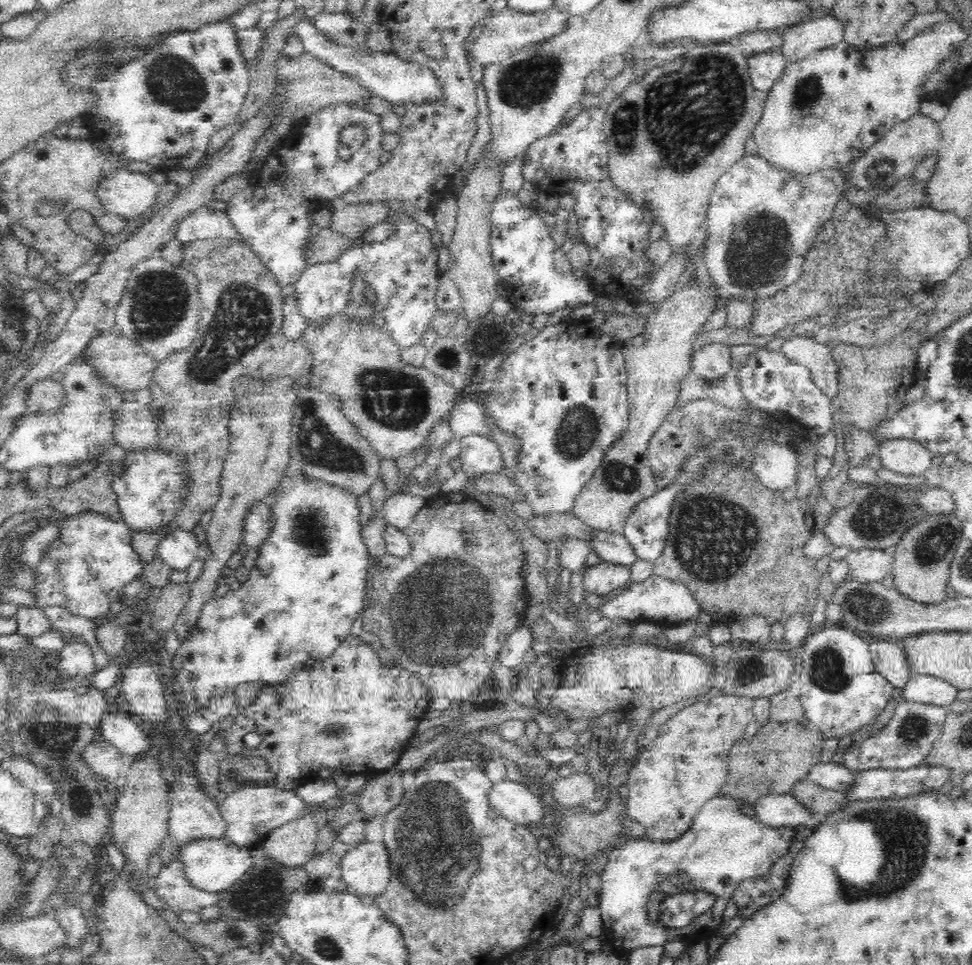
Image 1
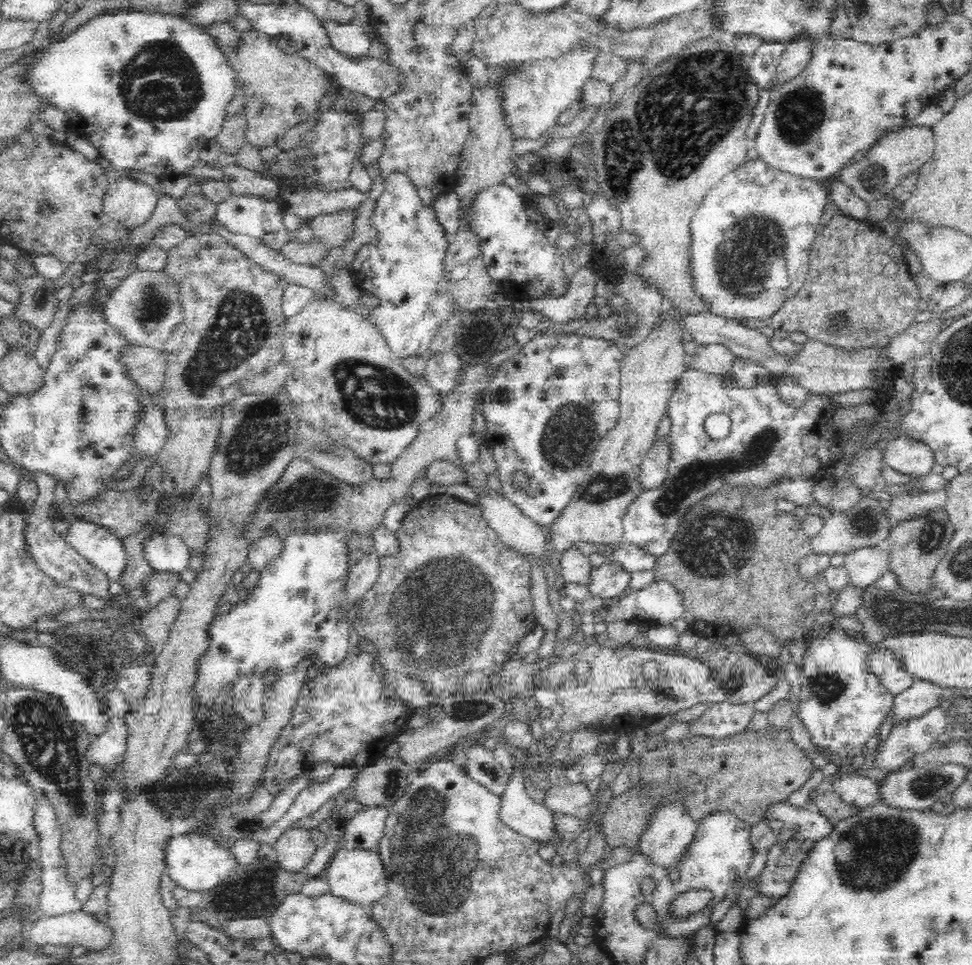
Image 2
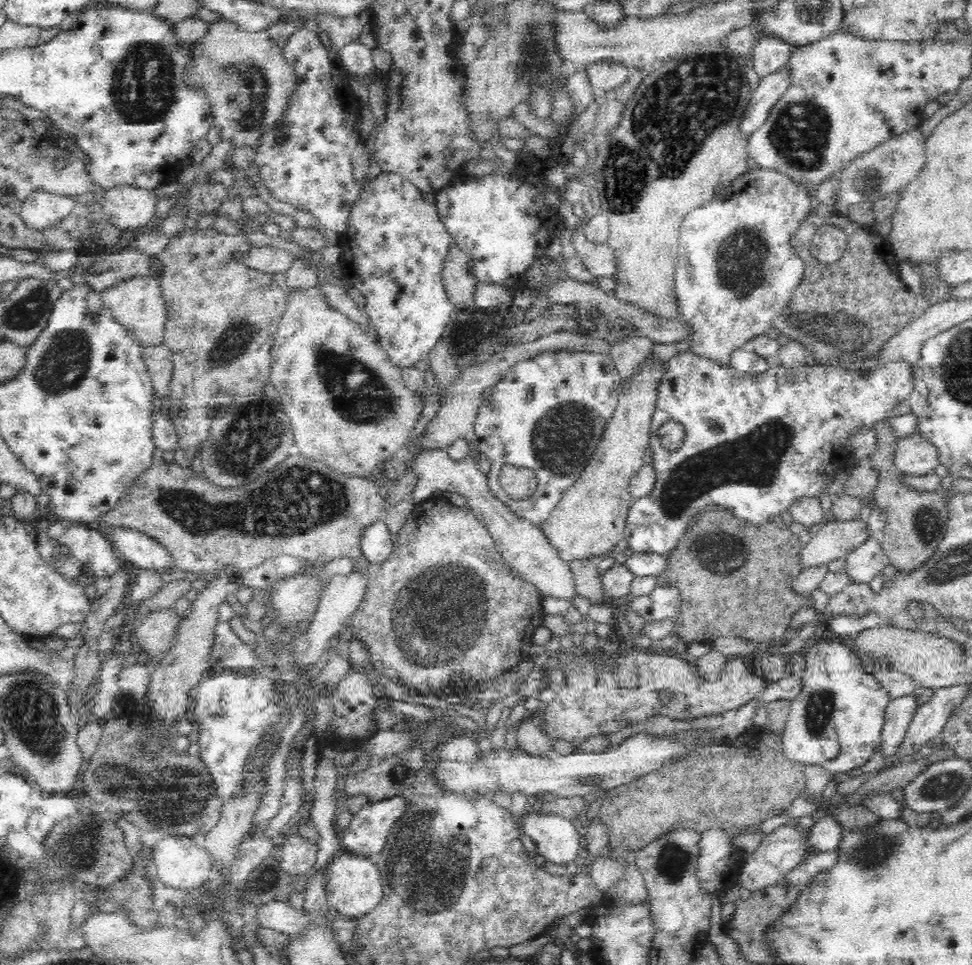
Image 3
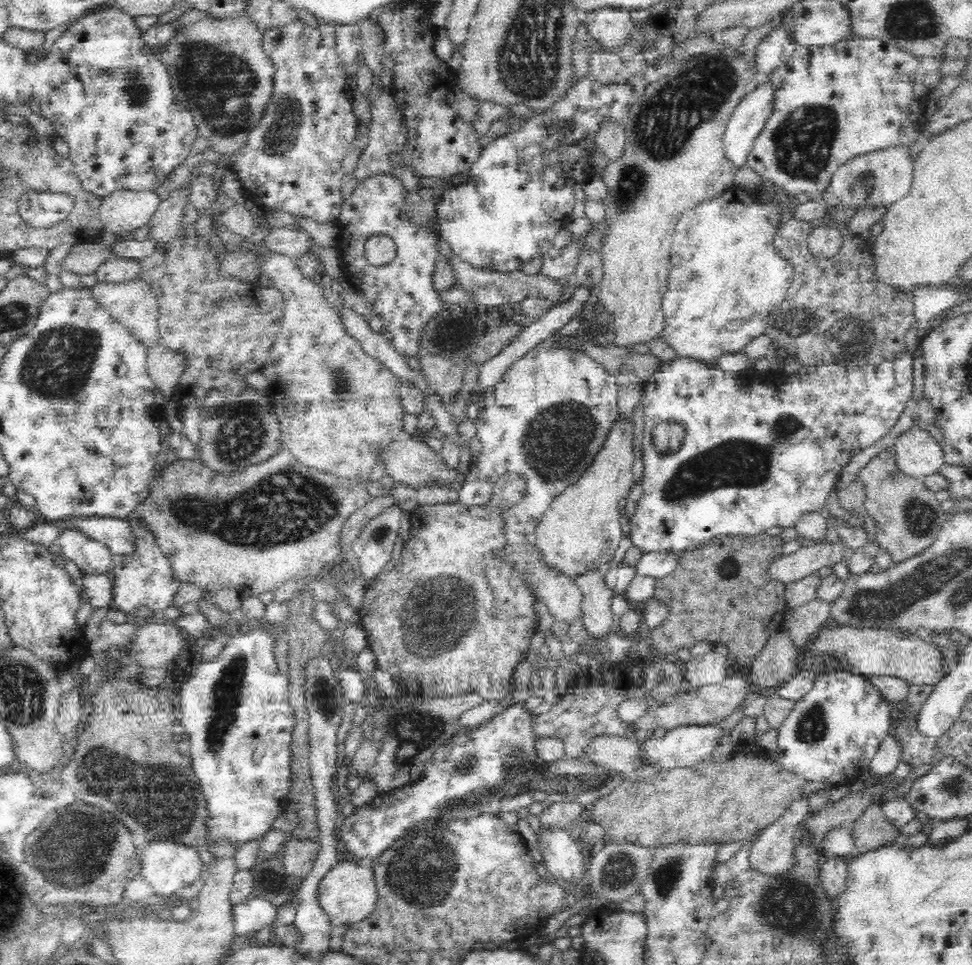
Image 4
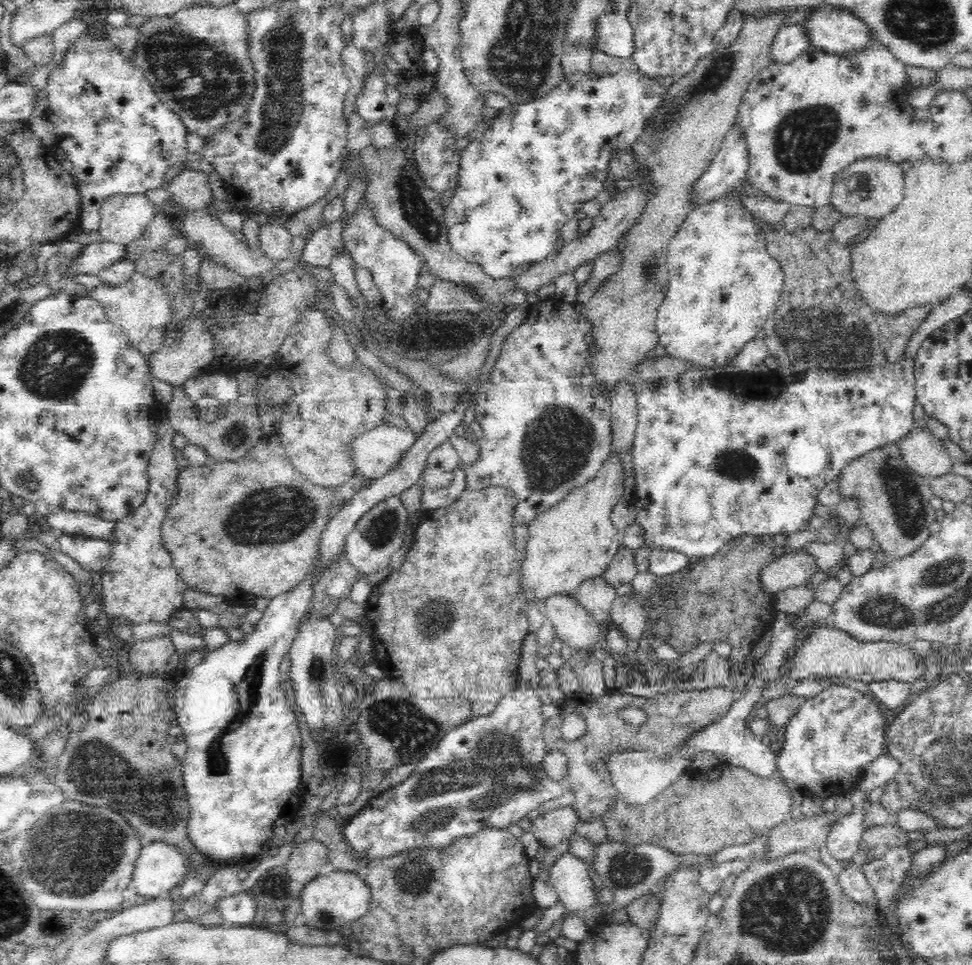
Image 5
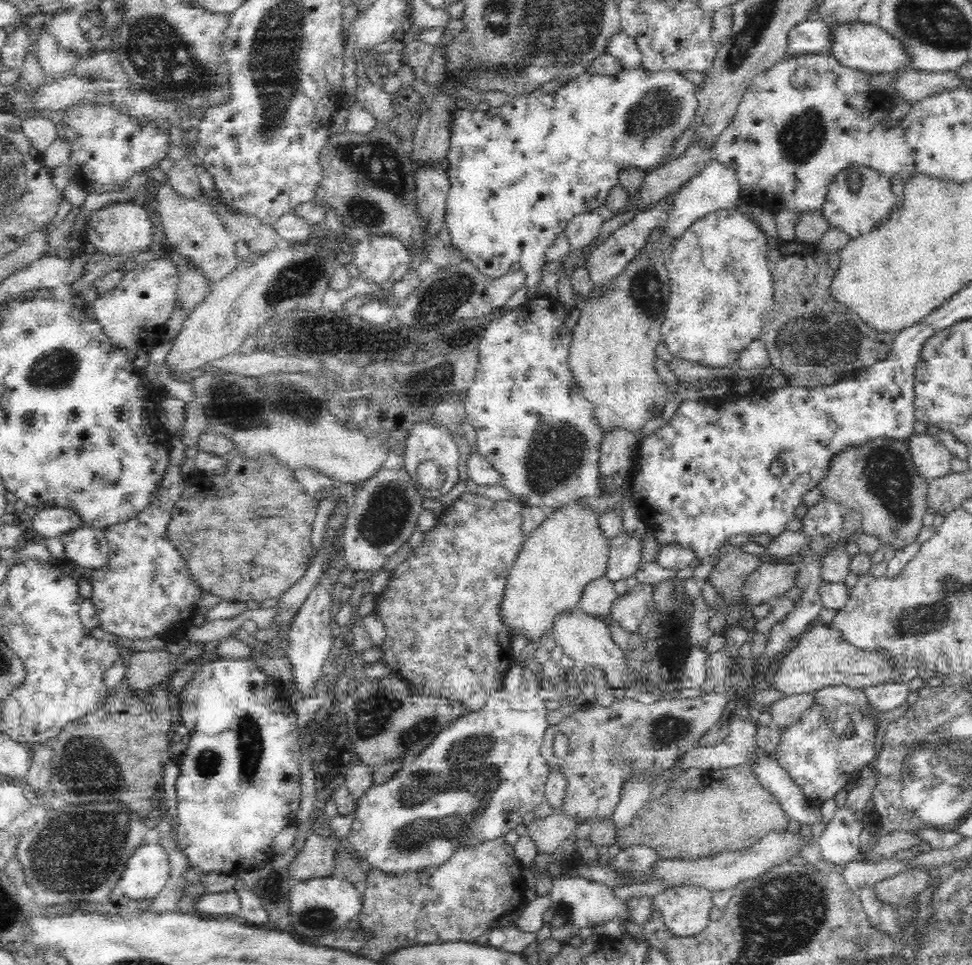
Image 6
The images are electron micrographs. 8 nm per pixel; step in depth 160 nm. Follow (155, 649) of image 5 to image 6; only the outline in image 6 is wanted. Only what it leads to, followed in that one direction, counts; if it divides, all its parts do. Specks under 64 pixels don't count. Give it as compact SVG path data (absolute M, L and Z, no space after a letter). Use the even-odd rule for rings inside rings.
M167 648L160 650L144 650L134 653L129 660L129 666L126 669L124 683L133 689L144 689L153 687L155 684L167 682L173 673L172 653Z

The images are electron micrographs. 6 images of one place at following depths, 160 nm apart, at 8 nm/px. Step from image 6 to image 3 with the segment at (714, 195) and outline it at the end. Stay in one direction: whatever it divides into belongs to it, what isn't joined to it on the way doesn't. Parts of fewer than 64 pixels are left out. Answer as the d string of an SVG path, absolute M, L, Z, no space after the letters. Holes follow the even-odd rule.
M784 65L780 70L762 77L754 90L746 114L740 122L740 129L750 136L768 118L770 109L776 104L792 85L790 65Z

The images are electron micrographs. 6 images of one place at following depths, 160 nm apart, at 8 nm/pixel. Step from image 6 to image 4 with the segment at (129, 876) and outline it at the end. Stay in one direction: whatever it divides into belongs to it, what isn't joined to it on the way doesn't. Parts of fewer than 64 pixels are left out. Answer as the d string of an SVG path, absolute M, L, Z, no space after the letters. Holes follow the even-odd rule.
M149 841L140 851L142 865L140 874L151 885L154 894L170 899L178 897L184 888L202 878L204 862L200 860L198 853L196 848L176 841Z

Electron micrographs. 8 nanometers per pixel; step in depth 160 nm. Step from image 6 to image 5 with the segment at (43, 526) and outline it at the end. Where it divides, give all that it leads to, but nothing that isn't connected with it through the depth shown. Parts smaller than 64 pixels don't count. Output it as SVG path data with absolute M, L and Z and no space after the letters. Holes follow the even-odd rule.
M56 512L56 514L50 514L50 516L44 517L44 520L50 528L60 530L61 534L86 535L88 537L110 541L114 540L114 532L116 532L116 521L104 520L85 512Z

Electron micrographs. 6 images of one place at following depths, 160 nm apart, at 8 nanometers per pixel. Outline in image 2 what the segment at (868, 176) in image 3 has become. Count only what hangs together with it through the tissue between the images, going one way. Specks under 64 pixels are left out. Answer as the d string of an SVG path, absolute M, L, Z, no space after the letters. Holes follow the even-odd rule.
M926 126L898 128L882 136L865 156L860 156L843 168L840 174L845 184L858 197L864 200L889 194L896 185L911 172L918 171L923 164L932 158L935 151L933 129Z

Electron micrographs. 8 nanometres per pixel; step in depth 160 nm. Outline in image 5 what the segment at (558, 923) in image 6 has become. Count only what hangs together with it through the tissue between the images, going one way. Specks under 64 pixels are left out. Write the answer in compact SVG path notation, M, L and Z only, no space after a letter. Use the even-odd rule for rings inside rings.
M568 850L553 862L548 871L548 882L554 886L559 900L567 905L568 914L582 914L594 904L599 904L596 888L584 859Z

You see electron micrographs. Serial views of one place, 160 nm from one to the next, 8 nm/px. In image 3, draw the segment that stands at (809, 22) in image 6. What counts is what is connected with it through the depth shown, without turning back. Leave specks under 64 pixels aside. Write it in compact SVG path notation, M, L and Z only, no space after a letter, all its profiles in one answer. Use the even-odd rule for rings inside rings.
M764 35L754 48L754 72L762 78L780 70L782 66L788 65L793 49L793 45L777 39L773 35Z

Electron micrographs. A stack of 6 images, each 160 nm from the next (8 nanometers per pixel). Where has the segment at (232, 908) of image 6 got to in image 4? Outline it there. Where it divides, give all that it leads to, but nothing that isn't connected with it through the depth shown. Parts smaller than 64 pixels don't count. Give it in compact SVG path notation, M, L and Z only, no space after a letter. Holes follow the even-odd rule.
M255 897L238 904L232 909L236 935L246 935L279 927L278 908L268 900Z

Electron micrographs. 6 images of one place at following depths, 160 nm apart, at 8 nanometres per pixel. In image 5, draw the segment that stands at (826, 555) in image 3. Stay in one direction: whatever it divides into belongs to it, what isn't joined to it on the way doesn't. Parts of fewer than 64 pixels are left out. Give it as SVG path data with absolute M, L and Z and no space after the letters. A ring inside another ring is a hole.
M805 550L786 551L786 553L776 558L771 564L768 564L761 573L762 583L768 591L777 593L778 591L806 584L807 580L817 572L821 571L818 560Z

